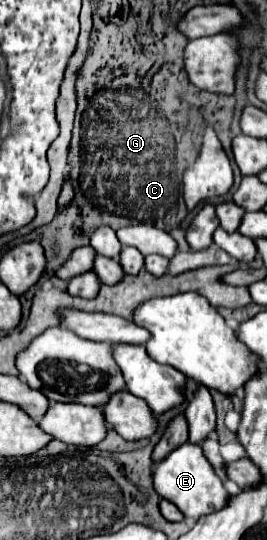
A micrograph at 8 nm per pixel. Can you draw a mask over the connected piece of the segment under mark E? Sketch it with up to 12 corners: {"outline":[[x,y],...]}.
{"outline":[[201,447],[153,463],[153,485],[187,519],[229,499]]}

